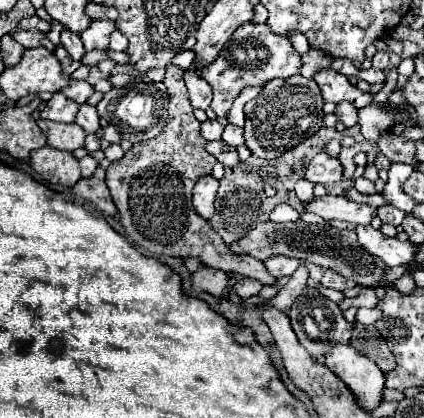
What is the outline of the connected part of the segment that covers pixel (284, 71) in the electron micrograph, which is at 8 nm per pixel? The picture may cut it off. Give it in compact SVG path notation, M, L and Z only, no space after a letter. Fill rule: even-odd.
M249 22L235 30L235 34L227 42L227 46L219 54L219 58L213 64L209 64L207 68L203 68L201 76L213 88L211 110L219 118L227 118L233 100L245 86L269 82L273 78L289 78L289 76L299 74L299 68L301 68L301 58L285 36L273 34L267 24Z

